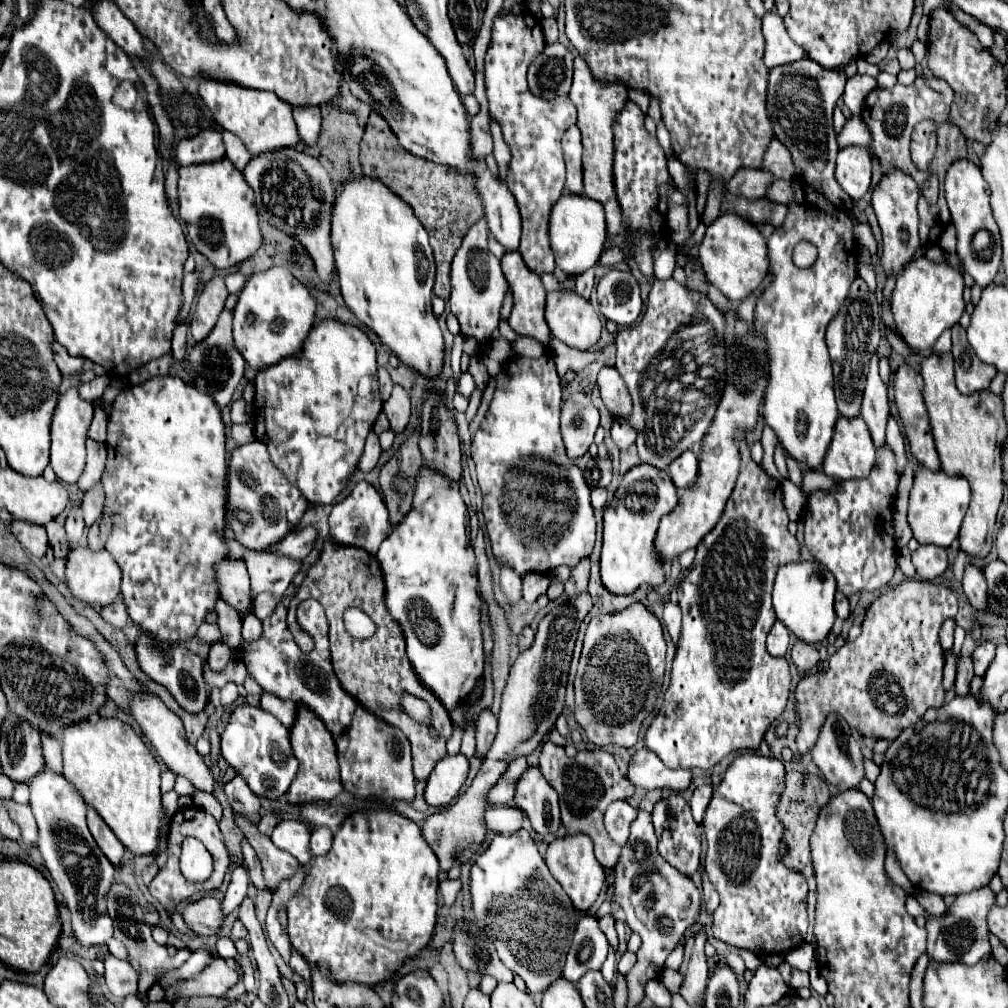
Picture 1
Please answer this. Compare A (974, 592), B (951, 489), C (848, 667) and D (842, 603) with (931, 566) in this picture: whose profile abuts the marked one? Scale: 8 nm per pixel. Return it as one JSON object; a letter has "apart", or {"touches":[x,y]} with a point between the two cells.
{"A":"apart","B":{"touches":[935,545]},"C":{"touches":[927,580]},"D":"apart"}

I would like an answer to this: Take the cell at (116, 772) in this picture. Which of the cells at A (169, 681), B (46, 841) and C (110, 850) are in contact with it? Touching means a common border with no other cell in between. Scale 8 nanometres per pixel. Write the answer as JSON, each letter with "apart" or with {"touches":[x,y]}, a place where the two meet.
{"A":"apart","B":{"touches":[75,788]},"C":{"touches":[110,828]}}

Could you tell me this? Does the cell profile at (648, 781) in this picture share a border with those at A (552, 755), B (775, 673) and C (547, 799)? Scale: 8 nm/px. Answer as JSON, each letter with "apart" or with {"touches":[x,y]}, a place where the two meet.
{"A":{"touches":[630,781]},"B":{"touches":[663,761]},"C":"apart"}

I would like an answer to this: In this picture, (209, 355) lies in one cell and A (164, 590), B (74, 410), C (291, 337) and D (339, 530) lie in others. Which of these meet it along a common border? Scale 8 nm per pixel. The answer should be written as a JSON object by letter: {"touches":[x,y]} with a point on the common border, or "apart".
{"A":{"touches":[205,392]},"B":"apart","C":{"touches":[233,339]},"D":"apart"}

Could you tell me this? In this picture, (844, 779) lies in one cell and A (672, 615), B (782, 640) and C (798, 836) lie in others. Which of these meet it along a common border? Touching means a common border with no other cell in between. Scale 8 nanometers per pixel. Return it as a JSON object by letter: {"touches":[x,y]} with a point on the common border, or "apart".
{"A":"apart","B":"apart","C":{"touches":[827,783]}}

